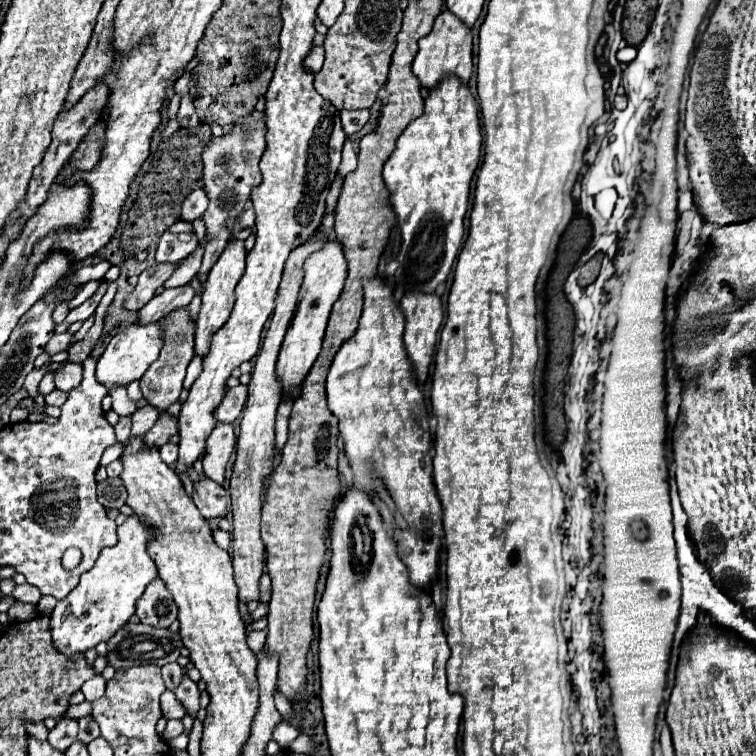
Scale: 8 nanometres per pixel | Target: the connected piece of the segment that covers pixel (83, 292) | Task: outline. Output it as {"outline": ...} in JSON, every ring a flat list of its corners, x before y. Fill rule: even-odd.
{"outline":[[92,280,92,282,82,284,82,288,78,290,78,296,76,296,72,302,68,302,68,304,70,304,70,308,76,308,76,306,84,304,84,300,92,298,92,296,96,294,96,290,98,290,98,286,100,286,100,284,102,284,102,280]]}

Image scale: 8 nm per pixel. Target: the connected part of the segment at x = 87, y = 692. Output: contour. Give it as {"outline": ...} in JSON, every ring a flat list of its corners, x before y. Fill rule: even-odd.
{"outline":[[94,674,94,676,92,676,88,682,84,682,84,686,82,686,82,692,84,692,84,696,86,696,88,702,98,700,98,698,104,694,104,690,106,690,106,680,102,678,102,674]]}

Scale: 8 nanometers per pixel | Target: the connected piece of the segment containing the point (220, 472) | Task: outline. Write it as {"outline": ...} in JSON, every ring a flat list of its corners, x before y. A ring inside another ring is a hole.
{"outline":[[216,422,212,434,206,438,206,448,204,448,204,474,212,478,214,482,222,484,224,482,224,470,230,454,236,448,236,436,234,436,234,426,226,422]]}

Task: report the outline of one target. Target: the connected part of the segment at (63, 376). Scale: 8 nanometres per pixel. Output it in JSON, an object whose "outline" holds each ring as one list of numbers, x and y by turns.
{"outline":[[64,360,62,366,54,374,56,388,64,390,64,392,76,388,80,384,80,378,82,378,82,364,74,364,74,362,68,362,68,360]]}

